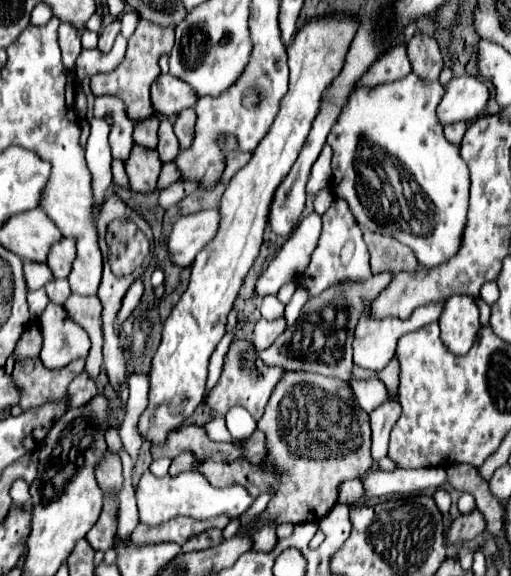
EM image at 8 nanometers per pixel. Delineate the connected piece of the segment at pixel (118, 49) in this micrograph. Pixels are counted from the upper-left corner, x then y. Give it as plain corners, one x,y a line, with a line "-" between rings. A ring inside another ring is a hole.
122,35
116,37
112,51
102,53
100,49
84,49
76,61
76,69
74,69
74,79
82,79
86,75
96,75
96,73
108,73
112,71
122,59
124,59
124,51
126,51
126,39

